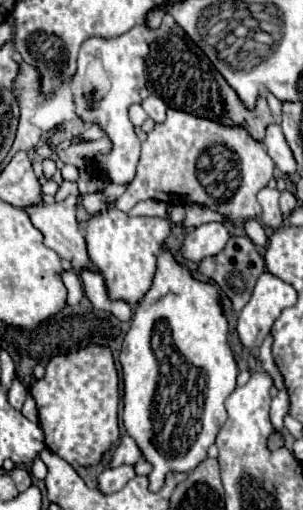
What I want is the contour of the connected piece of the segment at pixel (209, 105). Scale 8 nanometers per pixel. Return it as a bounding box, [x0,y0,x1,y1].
[146,25,274,141]

